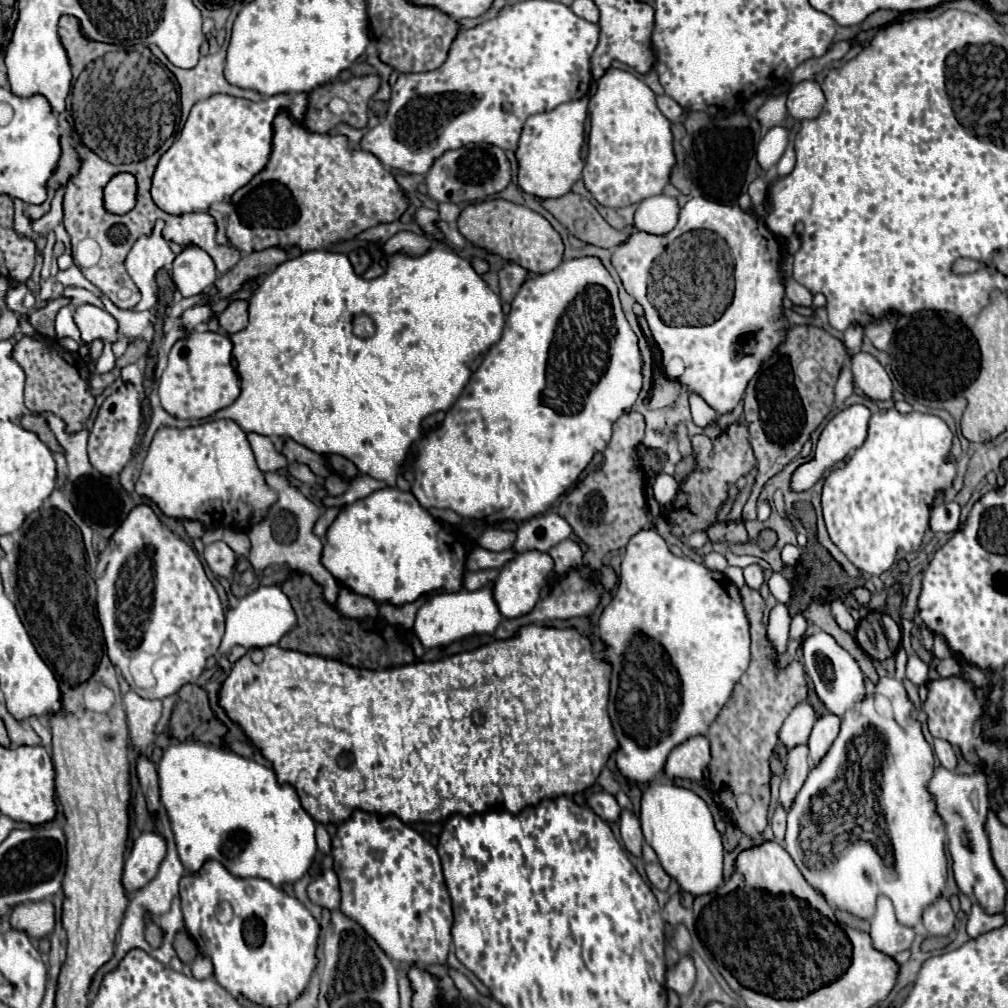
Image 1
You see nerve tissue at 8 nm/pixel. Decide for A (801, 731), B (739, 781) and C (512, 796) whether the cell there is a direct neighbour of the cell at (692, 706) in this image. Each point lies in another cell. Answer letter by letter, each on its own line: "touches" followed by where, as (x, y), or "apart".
A: apart
B: touches (727, 699)
C: touches (607, 704)

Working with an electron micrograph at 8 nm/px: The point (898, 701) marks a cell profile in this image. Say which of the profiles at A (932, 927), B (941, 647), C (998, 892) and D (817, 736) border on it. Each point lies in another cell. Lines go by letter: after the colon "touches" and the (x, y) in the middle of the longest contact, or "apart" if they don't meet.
A: touches (926, 907)
B: apart
C: touches (935, 807)
D: touches (831, 745)

